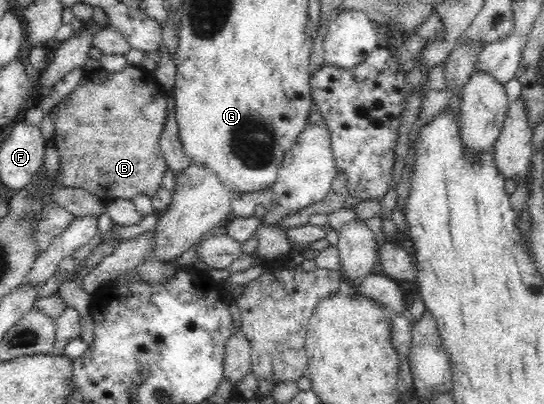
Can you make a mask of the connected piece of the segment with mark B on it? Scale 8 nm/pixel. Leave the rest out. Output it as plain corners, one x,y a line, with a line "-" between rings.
127,65
124,70
116,73
108,72
103,68
86,70
82,81
80,81
78,87
71,93
71,102
57,115
54,123
55,131
52,139
56,142
56,146
58,146
60,154
62,154
62,171
60,171
62,187
82,187
82,189
89,191
94,196
100,195
102,199
108,201
116,198
130,200
142,191
153,195
158,190
158,185
162,183
163,173
167,168
164,152
162,152
159,144
162,126
166,117
166,100
167,94
155,80
155,74
145,70
143,67

